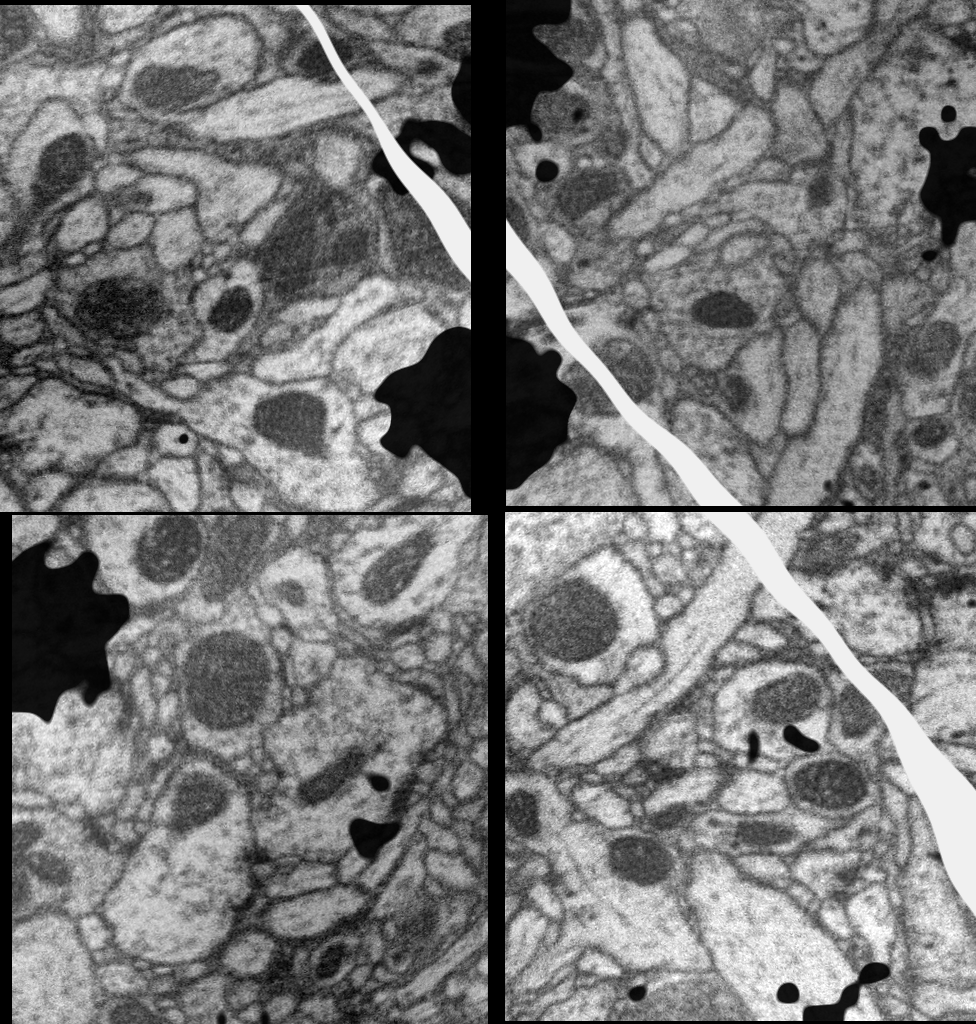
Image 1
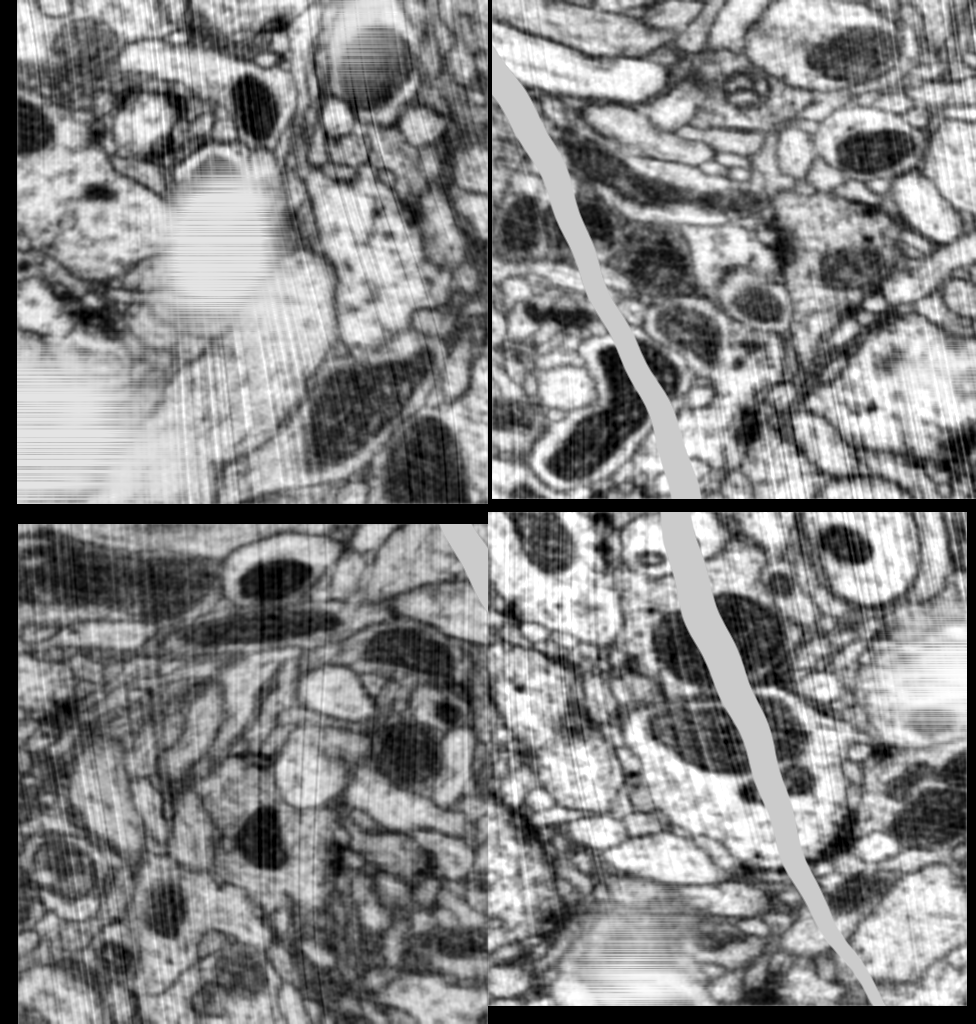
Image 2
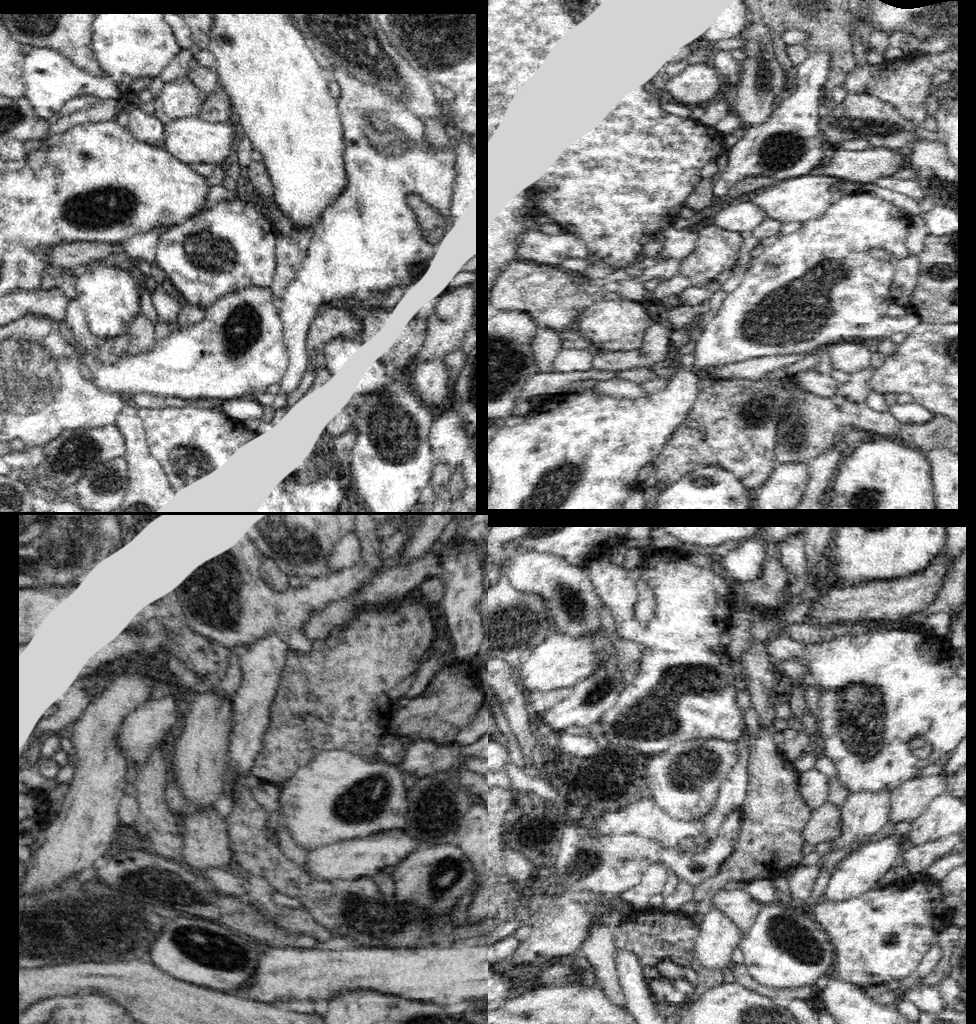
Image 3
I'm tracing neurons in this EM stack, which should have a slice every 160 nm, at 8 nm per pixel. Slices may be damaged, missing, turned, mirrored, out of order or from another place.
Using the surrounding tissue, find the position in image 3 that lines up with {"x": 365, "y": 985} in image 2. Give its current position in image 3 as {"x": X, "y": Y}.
{"x": 426, "y": 575}

